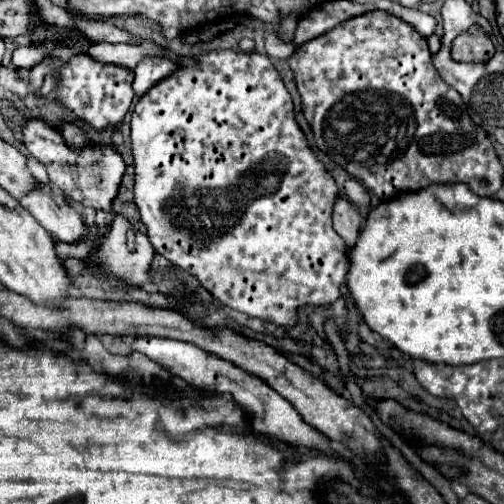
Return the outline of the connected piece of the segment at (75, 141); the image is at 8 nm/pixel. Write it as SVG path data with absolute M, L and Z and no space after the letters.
M63 125L59 129L61 129L61 133L63 133L63 137L65 137L69 147L77 149L77 145L87 143L87 135L85 135L85 131L81 127L77 127L77 125Z

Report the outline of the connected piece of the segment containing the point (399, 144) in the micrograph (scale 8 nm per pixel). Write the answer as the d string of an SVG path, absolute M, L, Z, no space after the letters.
M385 11L357 15L337 25L331 33L323 33L297 47L289 57L289 65L301 93L303 115L315 133L317 147L379 199L389 201L401 193L419 191L429 185L455 183L465 183L473 193L489 197L503 185L503 169L487 133L473 125L461 95L437 77L427 39L411 25L405 25L405 21Z

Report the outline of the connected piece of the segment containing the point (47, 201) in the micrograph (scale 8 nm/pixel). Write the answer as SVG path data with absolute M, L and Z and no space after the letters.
M37 183L35 189L19 201L49 233L61 241L77 241L85 235L79 213L67 205L65 197L57 197L49 185Z

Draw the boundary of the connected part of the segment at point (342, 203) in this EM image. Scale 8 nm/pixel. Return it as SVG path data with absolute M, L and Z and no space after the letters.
M339 197L337 205L333 209L333 229L341 235L347 249L351 249L355 245L359 231L361 231L361 217L359 217L359 211L355 209L355 205L351 201L347 201L345 197Z

